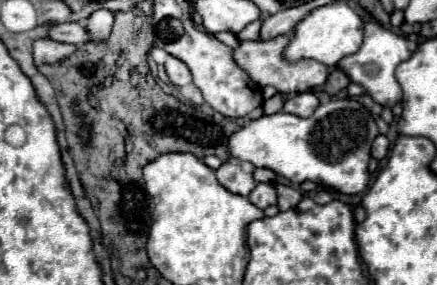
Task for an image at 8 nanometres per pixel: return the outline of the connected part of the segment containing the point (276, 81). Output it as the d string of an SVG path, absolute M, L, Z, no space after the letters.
M288 35L276 37L272 41L242 41L242 45L234 51L234 59L250 75L254 83L258 83L260 87L272 85L278 93L284 93L284 95L302 93L302 91L310 91L314 87L324 85L328 79L328 67L312 59L302 59L298 63L284 61L282 51L286 43L288 43Z

